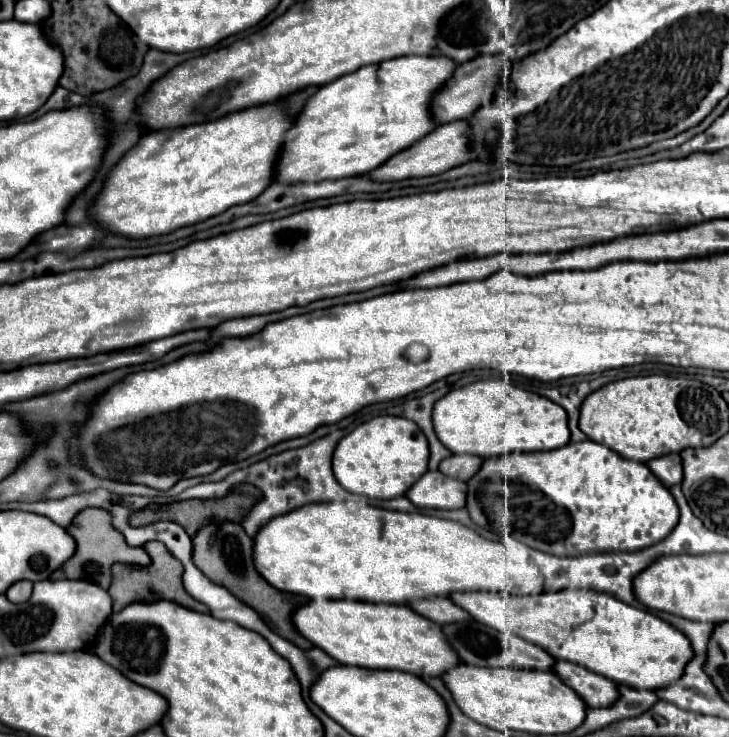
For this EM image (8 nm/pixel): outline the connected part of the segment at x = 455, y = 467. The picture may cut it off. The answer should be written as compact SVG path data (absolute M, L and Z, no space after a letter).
M451 455L439 463L439 471L447 477L459 479L459 481L469 481L481 467L483 459L475 455Z

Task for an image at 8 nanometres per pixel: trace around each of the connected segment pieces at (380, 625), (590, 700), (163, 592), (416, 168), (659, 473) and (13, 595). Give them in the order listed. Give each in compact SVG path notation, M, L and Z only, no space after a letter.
M323 599L323 601L309 601L301 605L291 615L291 621L305 639L309 639L315 647L327 651L327 655L331 655L341 665L355 665L355 667L367 667L367 669L397 669L397 671L413 673L417 677L439 677L451 665L459 663L459 657L449 647L445 635L441 633L441 627L417 615L409 607L387 605L387 603L359 603L359 601L347 601L347 599L341 599L341 601Z
M555 659L553 673L559 675L589 707L609 707L619 697L617 685L611 683L611 679L603 679L603 675L595 675L575 663Z
M149 541L143 545L143 549L147 549L149 557L151 557L151 565L141 567L141 565L123 565L123 563L115 563L113 565L113 583L109 587L109 595L113 597L113 611L121 611L121 607L133 603L133 601L159 601L159 599L169 599L175 601L187 609L195 609L199 613L209 613L209 609L205 605L201 605L197 599L193 599L183 583L181 583L181 575L183 575L183 565L167 551L167 547L159 541Z
M461 119L461 121L451 121L451 123L439 125L435 131L431 131L421 141L411 145L411 149L405 149L399 155L393 155L387 163L383 163L381 167L373 169L367 175L371 179L379 179L379 181L427 177L427 175L437 175L437 173L449 171L467 161L471 161L471 151L467 151L467 119Z
M665 455L665 457L659 457L659 459L651 459L647 463L647 467L651 467L655 477L661 479L661 483L667 485L667 487L677 485L683 479L683 467L681 467L679 455L669 455L669 457Z
M19 581L19 583L13 583L5 595L7 599L11 599L11 603L25 603L31 597L31 591L33 591L31 581Z

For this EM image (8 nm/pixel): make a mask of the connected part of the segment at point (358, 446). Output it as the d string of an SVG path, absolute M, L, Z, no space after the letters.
M381 415L359 425L337 443L333 453L333 473L351 493L367 495L371 499L393 499L405 495L427 471L427 461L429 445L423 431L405 417Z

